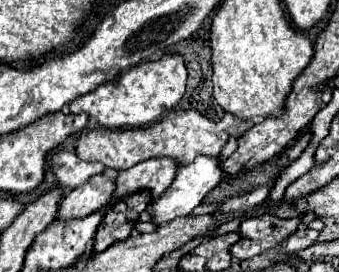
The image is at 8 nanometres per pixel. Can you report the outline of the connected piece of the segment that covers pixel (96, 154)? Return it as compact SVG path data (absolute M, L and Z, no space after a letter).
M171 110L171 112L163 114L159 118L159 122L155 122L153 126L147 126L147 128L125 128L125 130L103 130L103 128L99 128L99 130L85 132L77 140L77 156L81 156L81 160L101 162L101 164L105 164L107 168L113 168L113 170L127 170L127 168L143 162L143 160L165 158L165 156L173 158L181 166L187 166L201 154L219 158L227 140L229 140L229 134L227 132L215 132L215 122L201 116L197 110Z

